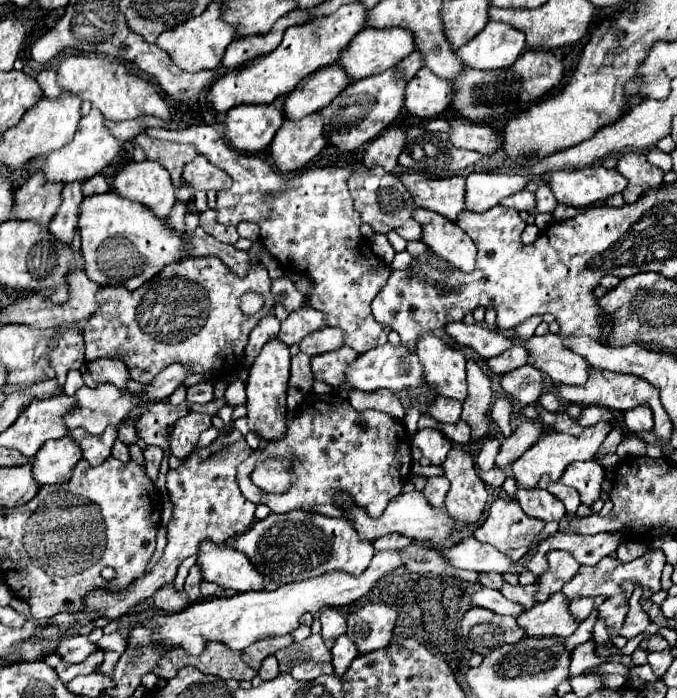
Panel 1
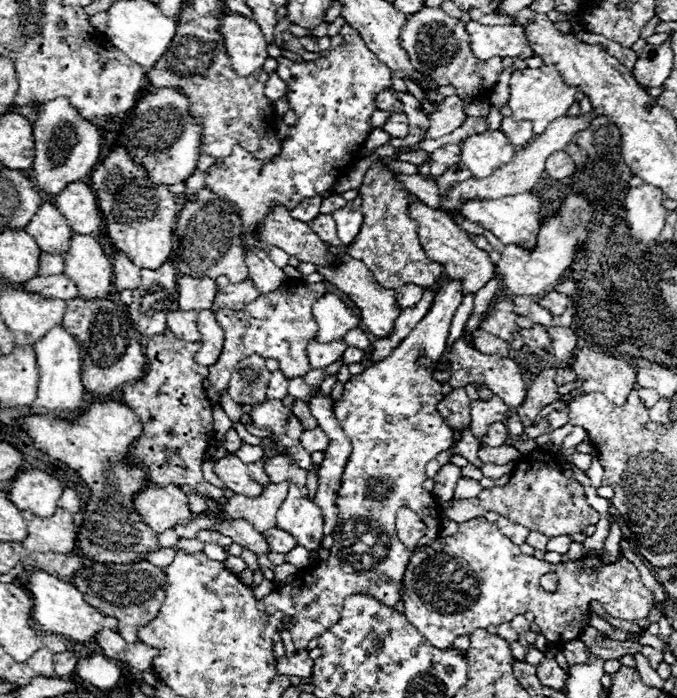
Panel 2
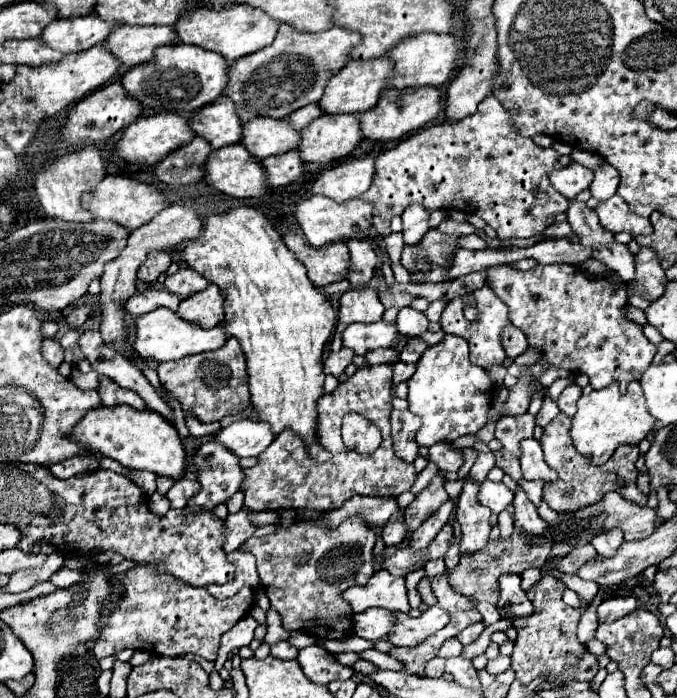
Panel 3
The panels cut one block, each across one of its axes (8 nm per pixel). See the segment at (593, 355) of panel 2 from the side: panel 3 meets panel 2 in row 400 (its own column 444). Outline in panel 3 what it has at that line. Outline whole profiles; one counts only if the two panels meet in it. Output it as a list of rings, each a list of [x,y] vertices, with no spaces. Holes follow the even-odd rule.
[[[440,606],[428,608],[418,618],[394,612],[394,626],[388,632],[388,642],[392,646],[418,646],[444,624],[448,624],[448,612],[440,610]]]

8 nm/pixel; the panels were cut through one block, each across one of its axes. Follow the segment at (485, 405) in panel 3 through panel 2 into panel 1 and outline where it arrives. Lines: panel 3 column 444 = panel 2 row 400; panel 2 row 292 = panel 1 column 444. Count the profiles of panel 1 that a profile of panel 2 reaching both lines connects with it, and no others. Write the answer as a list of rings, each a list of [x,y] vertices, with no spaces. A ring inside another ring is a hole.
[[[432,428],[420,430],[414,436],[414,444],[422,450],[426,458],[430,458],[432,464],[442,464],[446,460],[448,448],[452,448],[452,442],[448,442],[448,438],[440,434],[440,430],[432,430]]]

